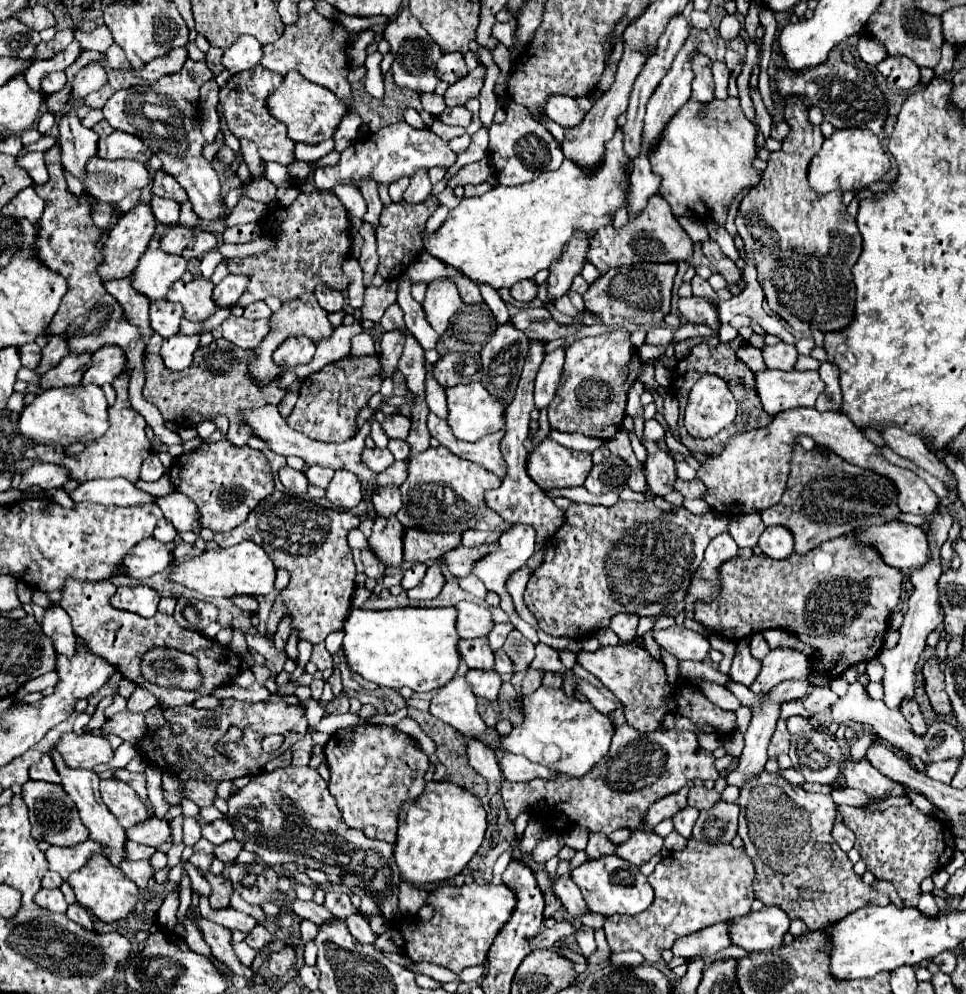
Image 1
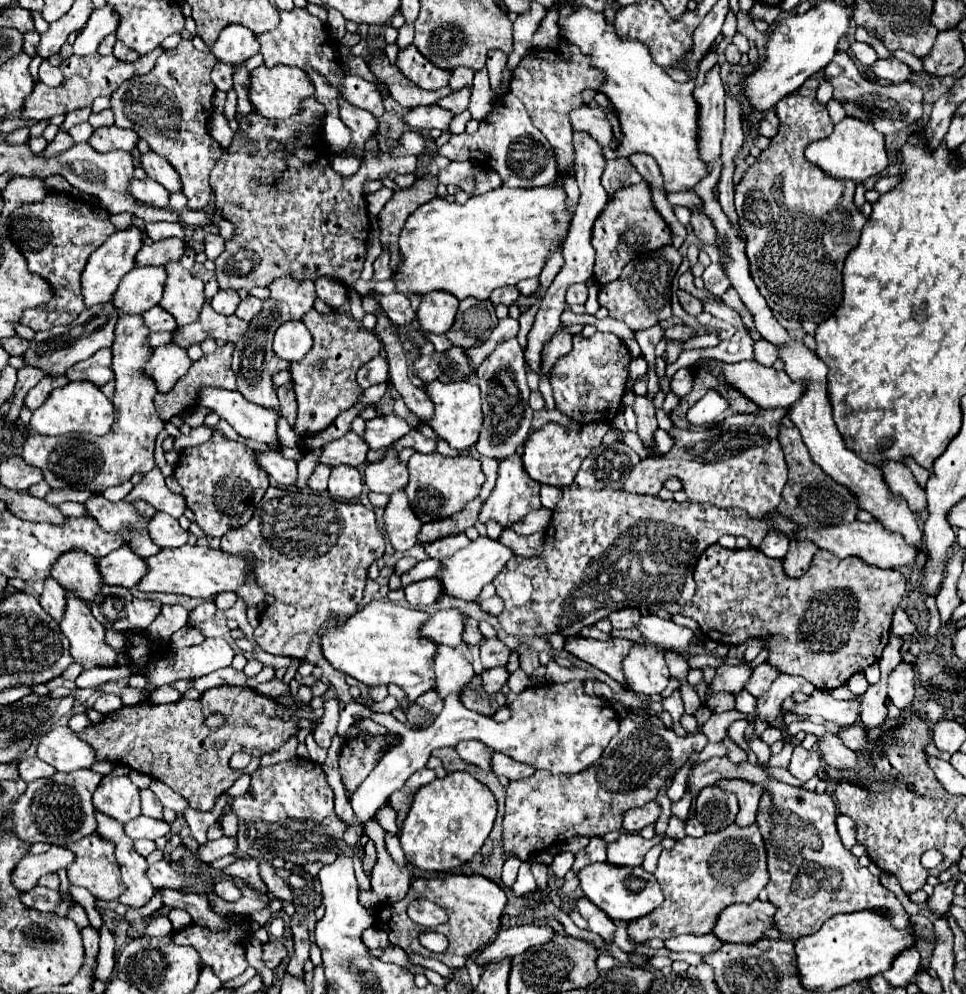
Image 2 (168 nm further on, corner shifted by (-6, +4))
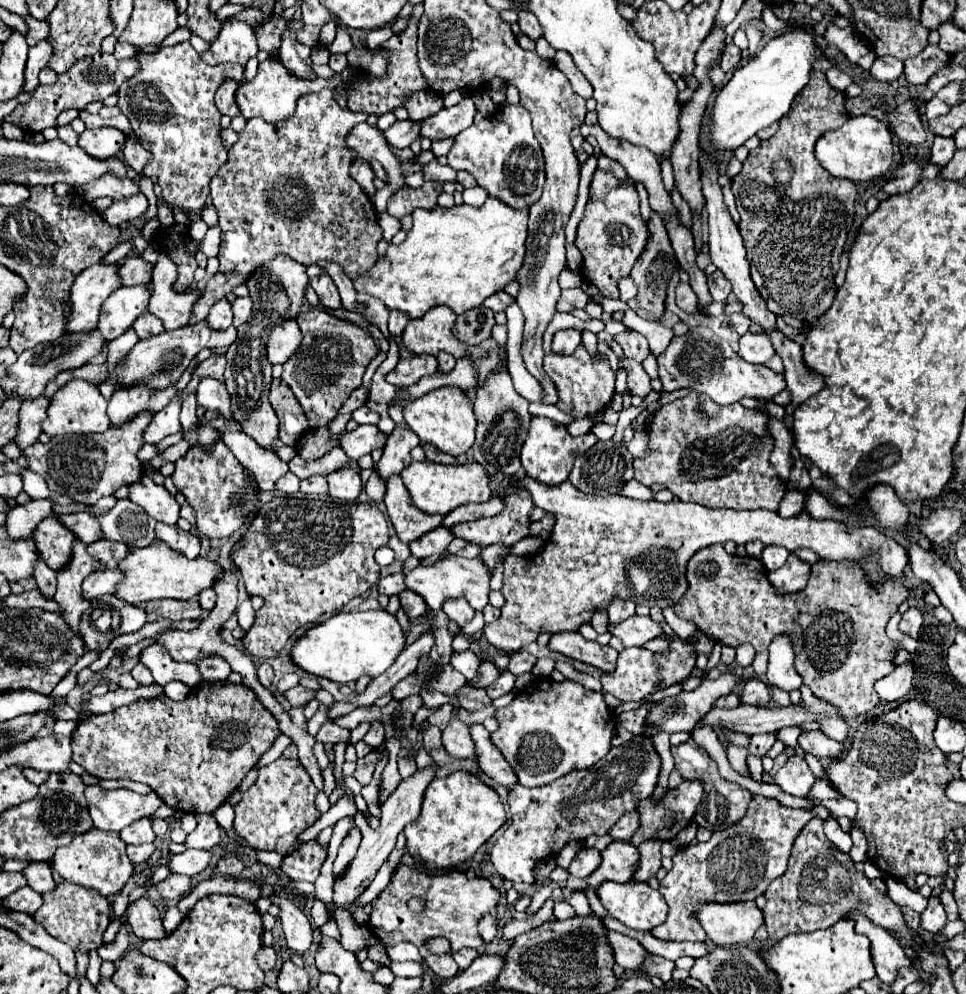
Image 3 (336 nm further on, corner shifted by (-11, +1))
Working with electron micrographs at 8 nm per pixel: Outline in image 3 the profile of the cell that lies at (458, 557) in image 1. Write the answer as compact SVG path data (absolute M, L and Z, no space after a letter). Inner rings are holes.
M435 528L427 532L425 536L421 536L419 540L411 542L411 554L417 558L441 556L447 552L447 546L451 544L451 540L455 540L455 536L451 536L451 530Z

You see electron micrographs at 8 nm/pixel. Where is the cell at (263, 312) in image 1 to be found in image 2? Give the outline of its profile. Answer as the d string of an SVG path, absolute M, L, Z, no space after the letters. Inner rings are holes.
M246 297L246 299L240 301L240 305L236 309L236 317L250 321L250 317L258 315L258 309L262 309L262 301L256 299L256 297Z

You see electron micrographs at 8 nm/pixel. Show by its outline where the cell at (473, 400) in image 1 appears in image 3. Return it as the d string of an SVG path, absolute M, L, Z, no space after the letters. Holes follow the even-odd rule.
M443 386L439 390L431 390L419 400L413 400L411 404L407 404L405 422L421 438L421 442L429 442L451 456L465 454L475 442L477 420L473 412L473 400L461 388L455 388L455 386Z

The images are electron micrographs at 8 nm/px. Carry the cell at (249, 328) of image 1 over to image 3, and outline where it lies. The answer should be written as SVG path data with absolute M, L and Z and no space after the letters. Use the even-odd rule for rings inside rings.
M201 320L199 324L185 326L185 328L179 328L175 332L163 332L159 336L139 340L133 346L133 350L119 362L119 364L125 366L125 370L123 372L113 370L113 372L115 372L115 378L117 378L119 386L133 386L133 384L145 382L155 390L163 390L169 384L173 384L175 380L179 380L183 370L189 366L189 360L197 352L201 352L203 348L211 348L211 350L213 348L227 348L227 346L231 346L235 342L235 338L237 338L235 326L231 326L231 328L223 330L223 332L215 332L207 324L207 320Z

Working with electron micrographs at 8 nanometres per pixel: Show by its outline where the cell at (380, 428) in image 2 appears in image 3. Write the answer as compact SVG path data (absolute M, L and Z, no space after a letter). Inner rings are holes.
M365 424L365 426L359 426L353 432L341 434L339 440L341 440L341 448L347 452L347 456L351 460L359 460L361 456L371 454L377 448L385 448L387 436L389 434L381 432L377 426Z

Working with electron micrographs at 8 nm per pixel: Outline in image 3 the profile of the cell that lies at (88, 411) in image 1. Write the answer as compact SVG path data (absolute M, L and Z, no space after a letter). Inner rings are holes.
M71 380L63 388L59 388L51 400L47 418L43 420L43 432L49 436L107 432L109 428L111 428L111 422L107 416L107 400L101 396L95 384L89 384L85 380Z

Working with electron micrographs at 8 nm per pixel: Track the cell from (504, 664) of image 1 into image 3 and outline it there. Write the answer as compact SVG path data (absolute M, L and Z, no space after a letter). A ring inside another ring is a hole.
M485 660L483 664L481 664L481 668L479 668L479 674L475 676L475 680L471 682L473 686L481 686L481 688L487 688L489 684L493 684L497 678L499 678L499 668L493 664L493 662L489 662L489 660Z

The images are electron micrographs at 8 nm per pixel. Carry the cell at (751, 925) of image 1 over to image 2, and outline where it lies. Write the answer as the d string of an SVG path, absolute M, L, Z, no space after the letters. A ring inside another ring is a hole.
M768 901L734 903L720 911L712 933L724 943L754 943L772 927L774 905Z

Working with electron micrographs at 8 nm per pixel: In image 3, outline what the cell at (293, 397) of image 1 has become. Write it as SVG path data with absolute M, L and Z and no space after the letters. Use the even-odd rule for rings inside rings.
M283 380L271 382L269 402L275 408L279 416L279 438L287 446L295 446L297 440L309 430L307 418L303 416L303 410L299 408L299 402L295 400L291 388L283 384Z

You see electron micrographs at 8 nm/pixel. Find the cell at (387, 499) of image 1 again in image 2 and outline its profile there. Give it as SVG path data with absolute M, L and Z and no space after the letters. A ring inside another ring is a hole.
M394 449L386 451L386 455L376 461L368 463L364 469L364 483L370 491L376 493L394 493L394 489L404 489L408 481L408 469L400 463L398 453Z

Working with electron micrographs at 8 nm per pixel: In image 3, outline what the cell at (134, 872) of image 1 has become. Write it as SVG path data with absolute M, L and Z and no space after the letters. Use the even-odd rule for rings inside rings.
M171 874L157 884L157 890L165 900L181 900L191 890L191 878Z

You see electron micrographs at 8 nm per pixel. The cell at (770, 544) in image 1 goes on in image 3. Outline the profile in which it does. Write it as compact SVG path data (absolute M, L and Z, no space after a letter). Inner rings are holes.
M765 546L763 548L763 554L761 554L761 562L765 564L767 570L775 570L775 568L781 568L785 564L787 556L789 556L789 550L787 548Z

